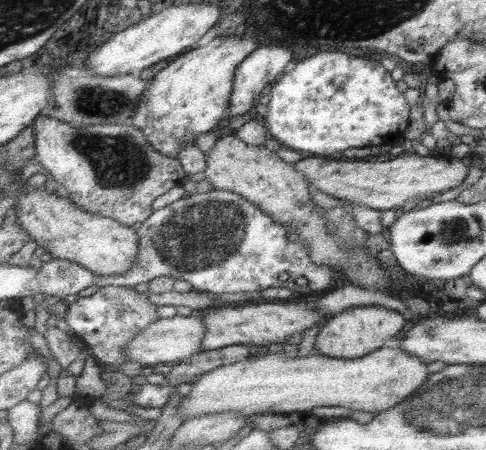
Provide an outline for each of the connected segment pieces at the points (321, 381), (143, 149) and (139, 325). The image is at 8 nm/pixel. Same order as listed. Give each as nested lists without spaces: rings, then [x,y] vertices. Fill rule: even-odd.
[[[389,344],[361,358],[329,358],[313,351],[303,358],[284,357],[282,353],[249,358],[233,364],[218,366],[215,370],[203,373],[191,383],[191,391],[181,399],[178,413],[185,418],[195,418],[197,415],[215,414],[227,410],[245,416],[250,414],[296,414],[307,413],[315,406],[343,406],[351,411],[363,410],[377,414],[385,409],[399,404],[402,400],[413,396],[428,380],[427,365],[424,360],[406,353],[399,347]]]
[[[40,113],[33,119],[30,127],[34,136],[34,156],[45,168],[45,174],[48,176],[51,173],[55,182],[65,187],[73,207],[111,218],[121,225],[131,227],[136,222],[145,221],[152,212],[153,200],[173,186],[180,186],[187,177],[177,159],[155,152],[147,144],[144,134],[129,123],[96,124],[79,127],[77,130],[68,122],[47,118]]]
[[[100,286],[90,296],[77,297],[67,306],[64,321],[75,337],[83,343],[83,347],[91,350],[91,355],[100,364],[110,364],[116,367],[126,361],[123,347],[145,330],[150,322],[158,318],[157,305],[148,301],[145,293],[136,288],[126,286]]]

